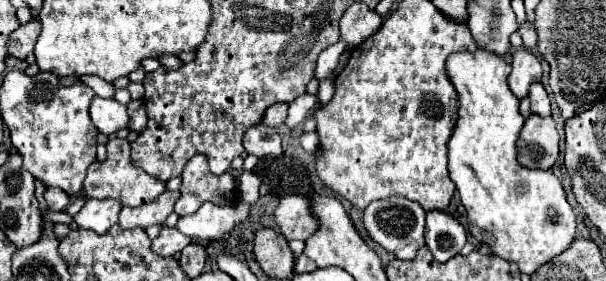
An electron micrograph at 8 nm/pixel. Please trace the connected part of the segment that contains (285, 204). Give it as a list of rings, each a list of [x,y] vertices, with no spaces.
[[[300,195],[282,197],[274,209],[274,221],[288,241],[306,241],[316,231],[316,219],[308,213],[308,199]]]

